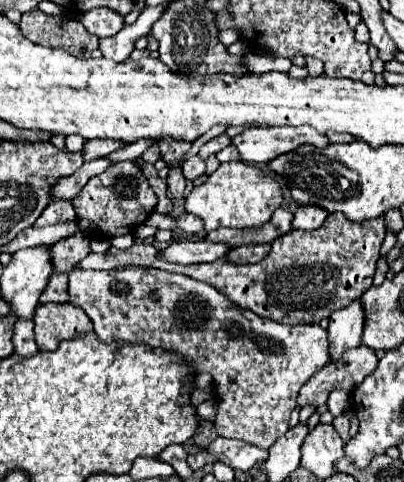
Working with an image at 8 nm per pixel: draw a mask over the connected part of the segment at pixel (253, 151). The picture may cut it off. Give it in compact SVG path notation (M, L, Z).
M308 125L300 127L250 127L232 139L238 147L242 161L262 165L270 163L278 155L290 153L300 145L326 147L330 141L324 133L314 131Z

